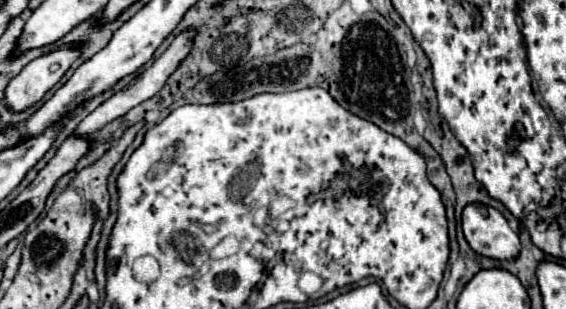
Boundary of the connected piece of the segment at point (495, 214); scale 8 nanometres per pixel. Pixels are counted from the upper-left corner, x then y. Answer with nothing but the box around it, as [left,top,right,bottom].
[462,205,520,261]

